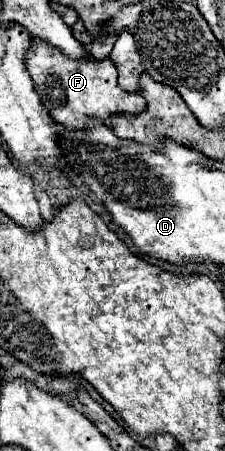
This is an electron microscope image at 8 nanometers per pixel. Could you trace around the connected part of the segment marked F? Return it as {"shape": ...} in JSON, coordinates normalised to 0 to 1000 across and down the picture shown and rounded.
{"shape":[[[142,84],[107,142],[213,253],[302,284],[373,284],[391,262],[436,262],[462,271],[498,253],[604,253],[649,235],[622,208],[560,204],[524,191],[516,151],[489,129],[427,133],[409,124],[364,124],[356,133],[320,133],[267,106],[240,106],[178,84]]]}

